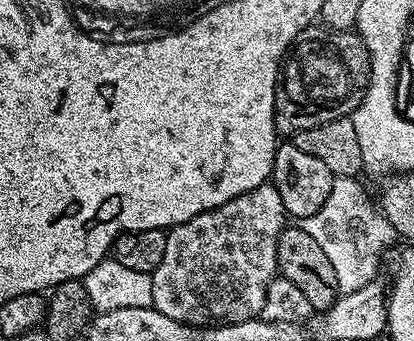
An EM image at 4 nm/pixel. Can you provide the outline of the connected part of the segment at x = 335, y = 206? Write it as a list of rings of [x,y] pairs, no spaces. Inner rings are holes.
[[[335,176],[330,193],[318,213],[298,221],[298,226],[305,229],[314,241],[318,241],[330,265],[334,265],[332,277],[336,290],[346,295],[362,289],[377,278],[376,270],[380,267],[384,250],[398,237],[389,219],[358,182],[353,176]]]

